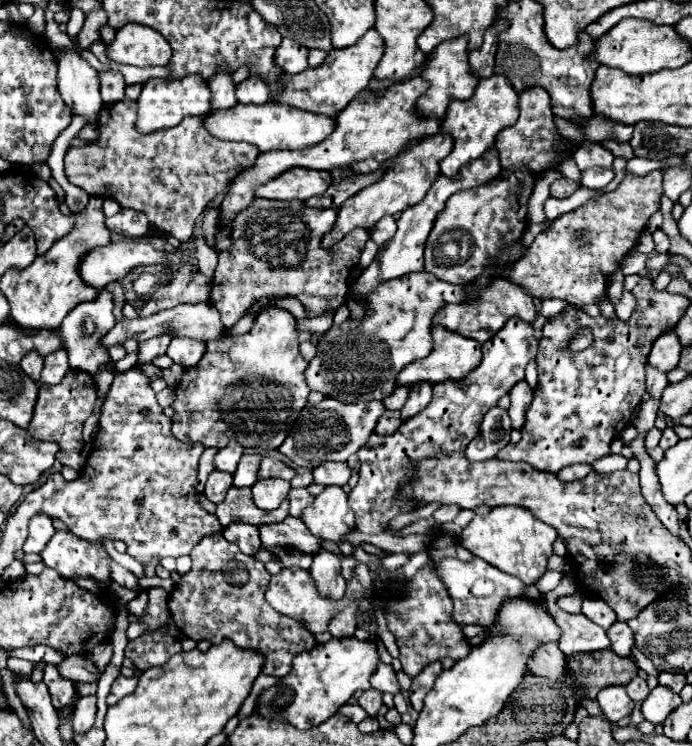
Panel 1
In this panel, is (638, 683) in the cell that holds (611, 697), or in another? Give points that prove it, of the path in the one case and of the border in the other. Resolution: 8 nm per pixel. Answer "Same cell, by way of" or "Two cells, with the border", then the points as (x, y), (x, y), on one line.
Two cells, with the border (625, 685), (629, 698), (633, 700), (633, 702), (636, 704)

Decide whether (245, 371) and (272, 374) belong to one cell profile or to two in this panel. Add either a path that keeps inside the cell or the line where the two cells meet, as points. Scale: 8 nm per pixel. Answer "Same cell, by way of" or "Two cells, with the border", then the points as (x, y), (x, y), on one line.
Same cell, by way of (259, 370)

